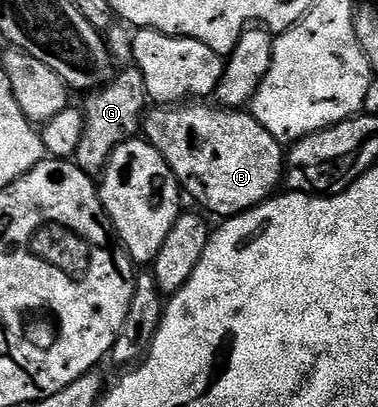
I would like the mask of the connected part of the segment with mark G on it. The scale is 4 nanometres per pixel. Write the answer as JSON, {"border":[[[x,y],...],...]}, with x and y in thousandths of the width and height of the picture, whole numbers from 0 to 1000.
{"border":[[[333,165],[320,177],[294,187],[270,216],[246,221],[222,256],[217,329],[190,393],[235,435],[257,437],[278,418],[307,361],[373,329],[381,317],[381,290],[392,275],[381,184],[370,184],[362,165]]]}

